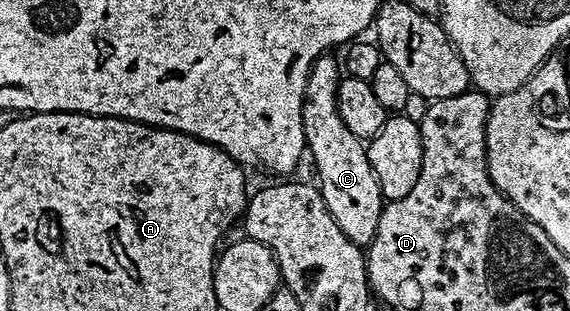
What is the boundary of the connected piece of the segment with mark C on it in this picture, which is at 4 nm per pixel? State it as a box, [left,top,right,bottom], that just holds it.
[301,55,385,247]

